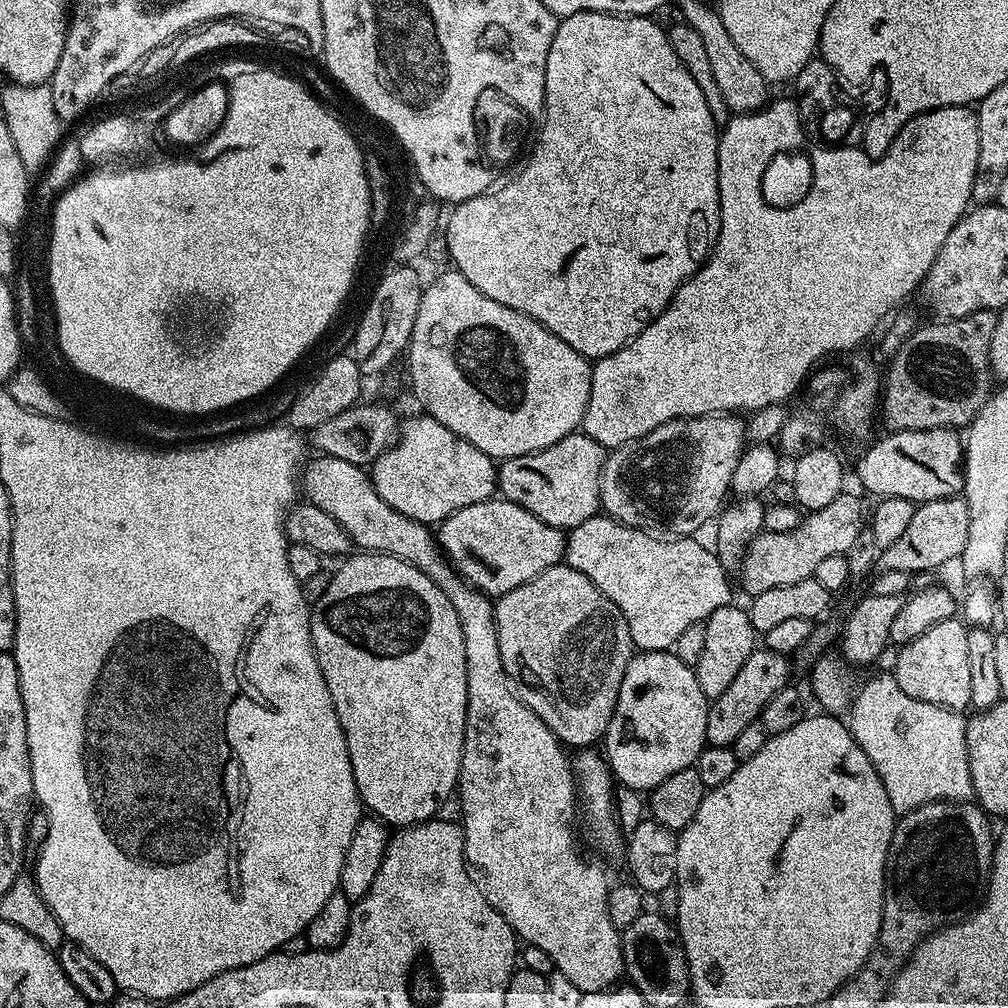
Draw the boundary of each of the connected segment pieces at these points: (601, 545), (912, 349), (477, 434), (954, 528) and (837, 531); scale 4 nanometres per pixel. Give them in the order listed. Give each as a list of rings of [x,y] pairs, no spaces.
[[[607,514],[586,518],[586,522],[567,533],[564,560],[574,570],[586,574],[586,578],[590,578],[590,582],[594,582],[594,586],[598,586],[598,590],[602,590],[602,594],[622,610],[626,626],[630,626],[630,638],[640,652],[671,649],[686,626],[707,620],[714,610],[734,600],[732,588],[728,585],[729,573],[719,564],[719,558],[711,547],[703,548],[696,538],[661,538],[651,531],[626,526]]]
[[[978,310],[969,316],[944,318],[936,322],[940,324],[917,327],[905,339],[903,346],[887,361],[888,377],[882,380],[882,416],[884,412],[884,424],[888,432],[968,428],[994,392],[990,338],[994,334],[996,317],[997,313],[993,310]]]
[[[449,270],[441,274],[437,280],[427,281],[421,291],[418,302],[418,318],[414,318],[412,340],[406,349],[408,360],[408,376],[412,379],[411,395],[416,398],[427,415],[434,417],[446,430],[460,436],[466,442],[478,446],[478,450],[492,457],[493,461],[509,460],[522,454],[534,454],[546,446],[554,446],[562,438],[572,435],[584,423],[586,406],[590,402],[590,386],[592,385],[592,364],[587,356],[578,354],[574,346],[566,346],[562,338],[558,338],[546,326],[542,326],[534,318],[522,314],[518,310],[510,310],[510,306],[502,306],[502,302],[494,302],[494,298],[486,298],[478,286],[471,284],[461,272]]]
[[[963,495],[947,496],[944,500],[926,500],[917,507],[910,526],[902,538],[881,549],[877,565],[883,570],[902,570],[909,574],[928,574],[931,568],[940,568],[951,560],[959,561],[966,546],[970,513]]]
[[[845,490],[840,493],[838,498],[834,498],[834,502],[830,502],[830,506],[822,506],[822,510],[817,512],[808,512],[807,515],[801,519],[800,524],[794,530],[789,532],[766,532],[762,531],[760,535],[756,536],[752,544],[748,548],[748,552],[744,556],[744,562],[742,565],[742,573],[744,572],[744,577],[741,578],[740,584],[742,587],[748,591],[747,595],[749,597],[757,596],[758,594],[764,593],[766,590],[774,590],[774,586],[790,586],[793,582],[802,582],[803,580],[811,580],[816,575],[819,564],[825,560],[825,558],[830,558],[831,556],[843,556],[845,552],[850,549],[853,545],[854,538],[863,530],[866,525],[866,508],[864,512],[864,504],[855,496],[851,490]]]

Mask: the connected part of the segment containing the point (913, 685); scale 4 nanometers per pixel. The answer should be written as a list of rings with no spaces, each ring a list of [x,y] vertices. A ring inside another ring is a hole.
[[[953,618],[930,626],[926,634],[918,634],[899,649],[898,664],[894,671],[898,686],[922,702],[934,702],[953,712],[963,713],[970,705],[969,662],[966,640],[969,629],[965,621]],[[965,708],[965,709],[964,709]]]

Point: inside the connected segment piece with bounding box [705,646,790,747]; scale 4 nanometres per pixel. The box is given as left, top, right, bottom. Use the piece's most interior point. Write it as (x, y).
(765, 672)

